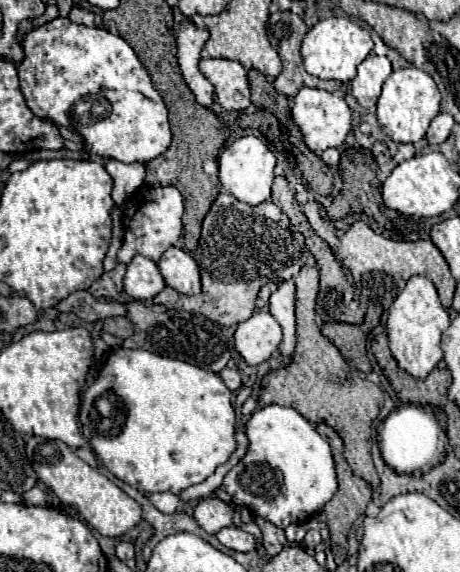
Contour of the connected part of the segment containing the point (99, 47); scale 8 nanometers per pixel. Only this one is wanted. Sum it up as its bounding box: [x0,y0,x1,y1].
[18,17,172,165]

